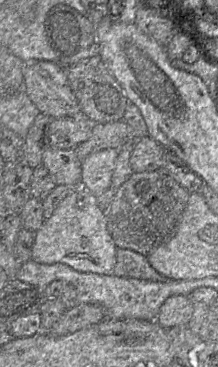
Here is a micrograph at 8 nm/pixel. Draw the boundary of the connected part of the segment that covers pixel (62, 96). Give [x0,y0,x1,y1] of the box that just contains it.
[23,62,82,118]

